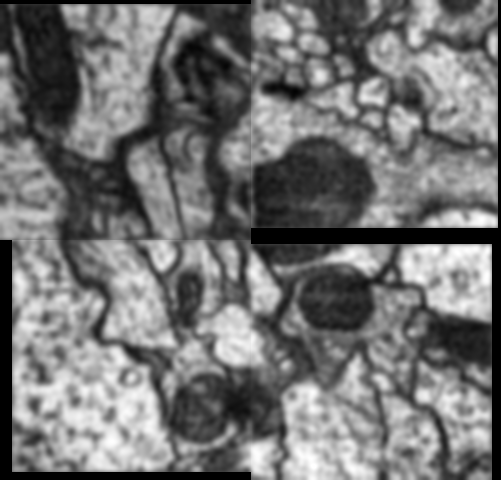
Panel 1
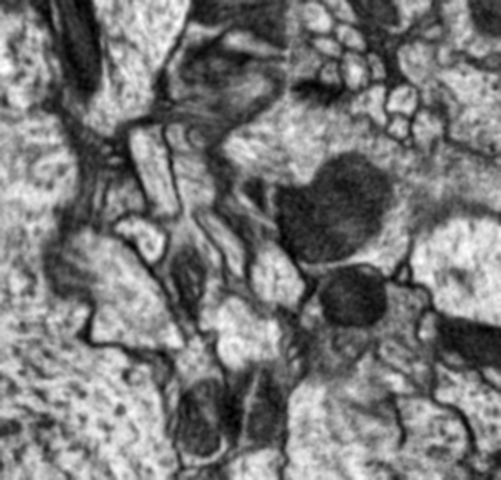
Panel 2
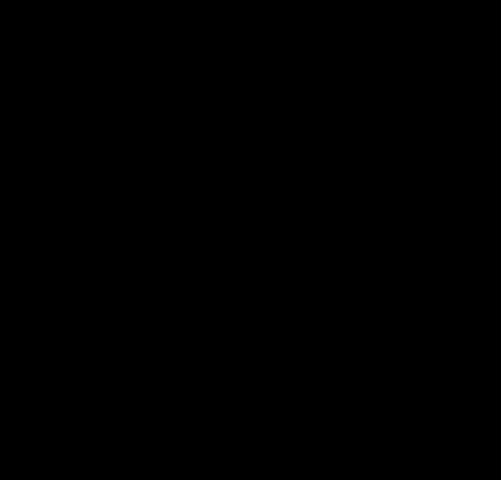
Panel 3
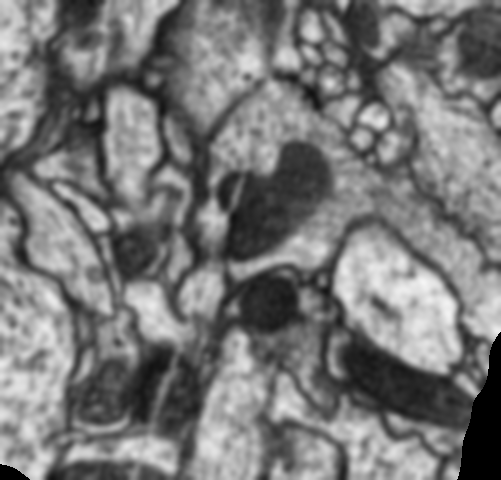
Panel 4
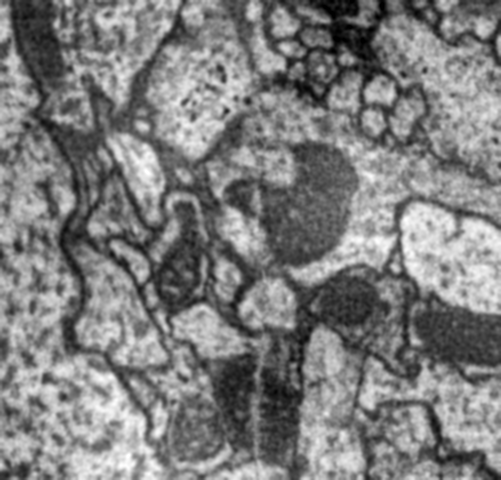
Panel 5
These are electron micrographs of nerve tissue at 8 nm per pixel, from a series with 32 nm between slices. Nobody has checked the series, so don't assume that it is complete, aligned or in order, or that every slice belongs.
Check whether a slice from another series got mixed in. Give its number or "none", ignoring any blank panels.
none

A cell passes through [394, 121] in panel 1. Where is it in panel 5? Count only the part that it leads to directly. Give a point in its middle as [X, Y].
[411, 109]

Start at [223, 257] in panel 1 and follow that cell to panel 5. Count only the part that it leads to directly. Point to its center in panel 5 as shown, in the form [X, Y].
[229, 277]

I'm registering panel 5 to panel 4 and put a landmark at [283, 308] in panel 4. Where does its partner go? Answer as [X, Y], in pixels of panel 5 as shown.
[367, 302]

